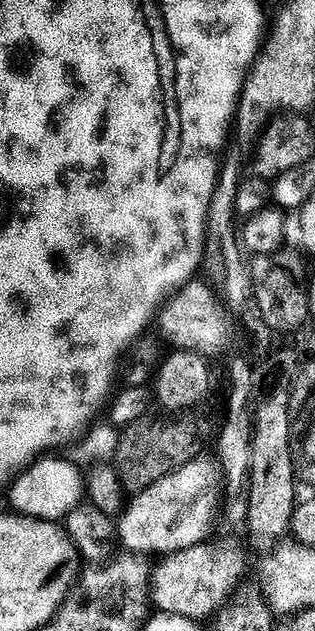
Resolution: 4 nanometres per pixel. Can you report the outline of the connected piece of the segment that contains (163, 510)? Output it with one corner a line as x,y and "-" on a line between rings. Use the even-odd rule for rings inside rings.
189,462
190,469
178,468
182,475
175,471
166,478
136,495
117,524
117,536
127,552
137,555
160,553
169,555
180,553
203,544
208,538
212,521
216,517
214,508
214,487
210,489
208,475
198,475
194,462
-
176,481
176,483
174,483
-
180,487
180,489
178,489
-
206,497
206,499
200,499

